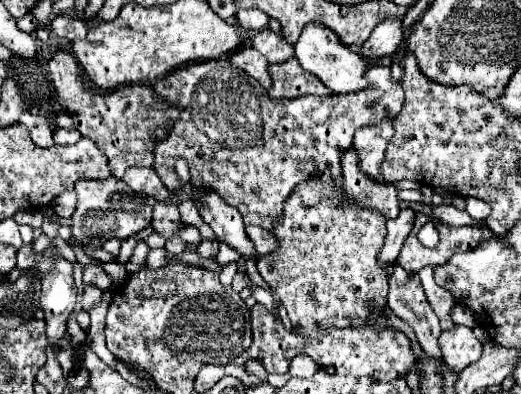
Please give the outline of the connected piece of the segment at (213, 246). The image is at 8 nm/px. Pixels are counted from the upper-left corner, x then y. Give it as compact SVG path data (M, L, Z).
M201 241L201 243L197 245L197 251L199 251L201 257L205 257L205 259L215 257L217 251L219 251L219 243L217 243L217 241Z

